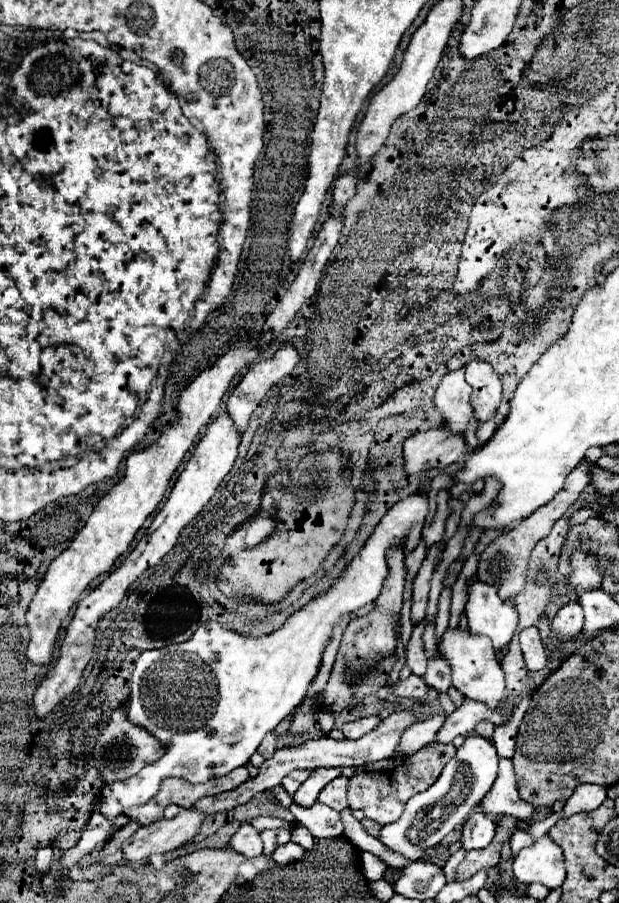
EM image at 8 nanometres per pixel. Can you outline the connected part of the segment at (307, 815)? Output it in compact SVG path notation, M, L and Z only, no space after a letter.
M315 802L311 808L301 808L297 804L289 806L291 814L295 816L295 820L305 826L313 838L337 838L343 836L345 826L341 822L339 812L335 812L333 808Z

